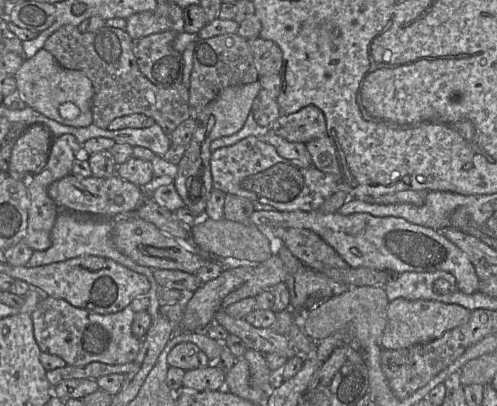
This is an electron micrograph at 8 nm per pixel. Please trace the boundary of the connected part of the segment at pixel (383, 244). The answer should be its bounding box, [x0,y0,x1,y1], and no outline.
[249,210,479,294]

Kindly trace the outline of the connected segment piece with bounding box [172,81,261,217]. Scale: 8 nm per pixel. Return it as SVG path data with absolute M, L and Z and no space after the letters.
M258 81L242 86L224 88L197 118L196 129L181 161L177 165L177 175L172 181L184 202L185 208L193 215L201 217L204 214L207 201L214 190L210 168L211 143L218 138L233 135L243 127L260 89L261 85Z

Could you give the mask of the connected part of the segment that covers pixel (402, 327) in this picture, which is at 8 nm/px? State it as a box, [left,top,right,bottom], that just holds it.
[380,298,470,350]

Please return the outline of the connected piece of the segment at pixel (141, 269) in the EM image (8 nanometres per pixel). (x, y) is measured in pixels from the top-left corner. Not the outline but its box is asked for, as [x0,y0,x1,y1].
[26,210,161,323]

